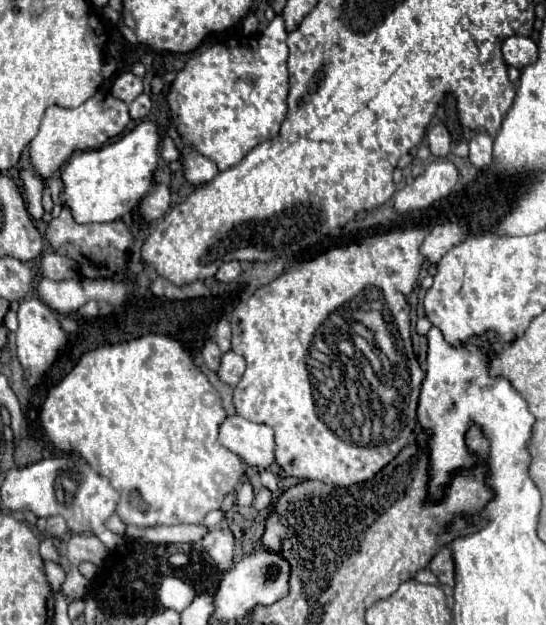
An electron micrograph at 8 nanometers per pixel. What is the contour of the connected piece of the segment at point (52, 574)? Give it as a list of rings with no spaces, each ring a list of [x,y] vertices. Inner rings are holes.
[[[45,562],[45,574],[47,574],[47,580],[49,580],[51,588],[57,592],[59,586],[63,584],[63,580],[65,580],[63,568],[59,564],[55,564],[55,562]]]

